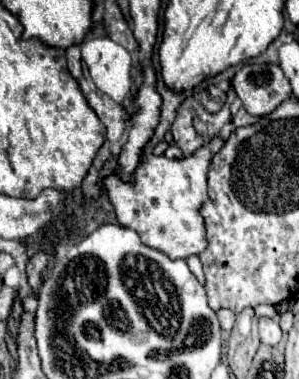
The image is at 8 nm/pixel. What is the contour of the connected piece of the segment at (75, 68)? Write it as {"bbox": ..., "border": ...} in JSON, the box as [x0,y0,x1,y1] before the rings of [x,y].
{"bbox":[67,45,83,81],"border":[[[77,45],[67,49],[67,69],[69,73],[79,81],[83,75],[83,67],[81,67],[81,49]]]}

